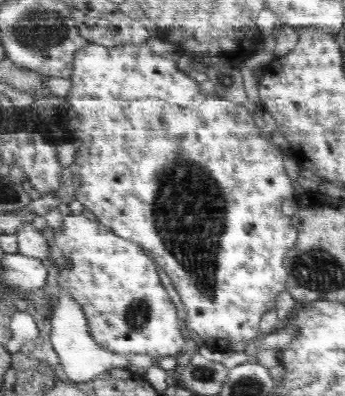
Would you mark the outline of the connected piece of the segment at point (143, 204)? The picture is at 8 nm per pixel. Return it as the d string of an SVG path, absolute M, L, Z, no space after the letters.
M147 42L141 45L119 45L105 47L89 43L77 51L73 57L71 71L71 91L65 95L63 110L67 112L67 129L71 133L71 142L76 149L73 162L79 165L81 182L76 184L75 197L103 224L107 230L133 241L145 250L149 250L159 264L159 267L171 279L187 312L187 326L213 350L226 350L233 343L256 342L261 337L259 324L263 315L276 309L277 295L286 289L288 278L284 266L285 255L297 243L298 231L292 225L292 220L283 214L283 202L293 196L291 179L285 170L284 154L276 144L263 139L259 128L255 125L253 115L243 104L233 103L215 93L203 95L199 83L189 76L189 72L181 71L173 60L156 55Z

